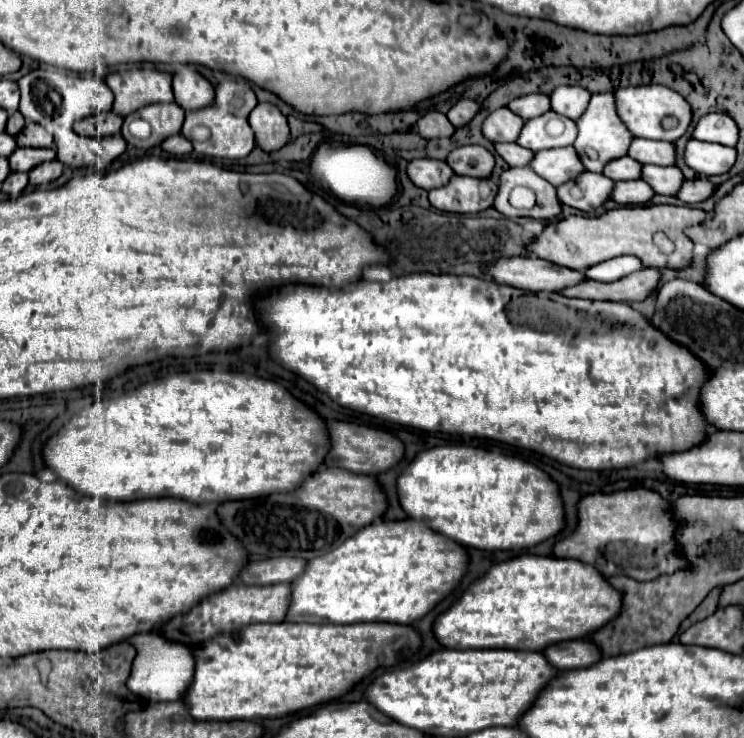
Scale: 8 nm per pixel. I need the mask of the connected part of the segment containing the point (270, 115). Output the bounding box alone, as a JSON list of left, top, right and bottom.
[249,103,289,153]

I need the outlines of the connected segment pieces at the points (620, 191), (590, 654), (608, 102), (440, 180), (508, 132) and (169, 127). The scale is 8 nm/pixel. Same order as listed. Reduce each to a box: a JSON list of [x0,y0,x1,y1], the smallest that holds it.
[[613,181,655,205],[545,639,601,671],[575,93,635,173],[407,159,455,189],[483,107,525,143],[123,103,185,149]]

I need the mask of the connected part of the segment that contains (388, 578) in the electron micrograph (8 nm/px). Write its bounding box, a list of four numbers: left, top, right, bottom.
[287,519,469,625]

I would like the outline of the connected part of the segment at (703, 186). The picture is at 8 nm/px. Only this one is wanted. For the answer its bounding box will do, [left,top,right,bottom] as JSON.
[677,179,717,205]

